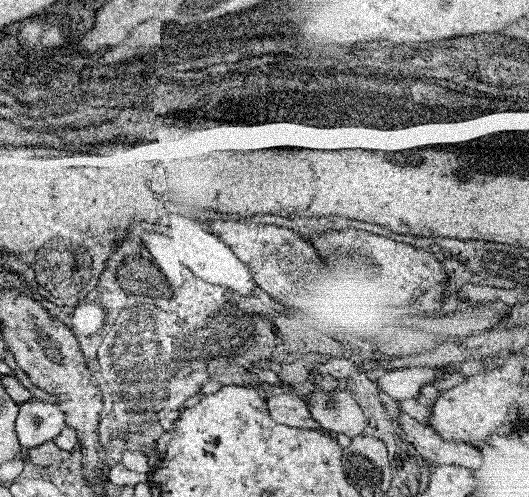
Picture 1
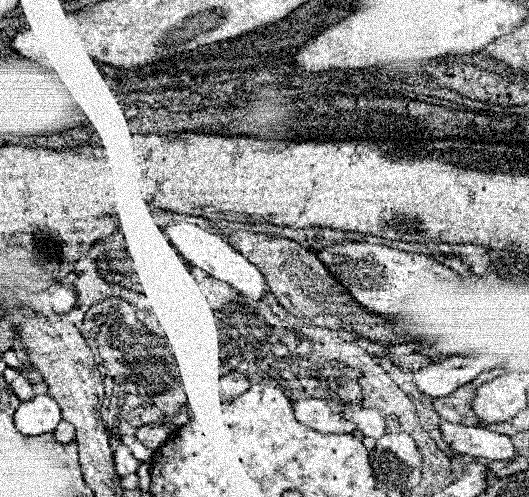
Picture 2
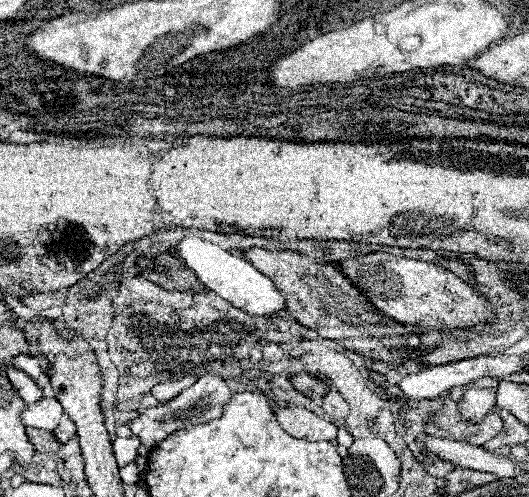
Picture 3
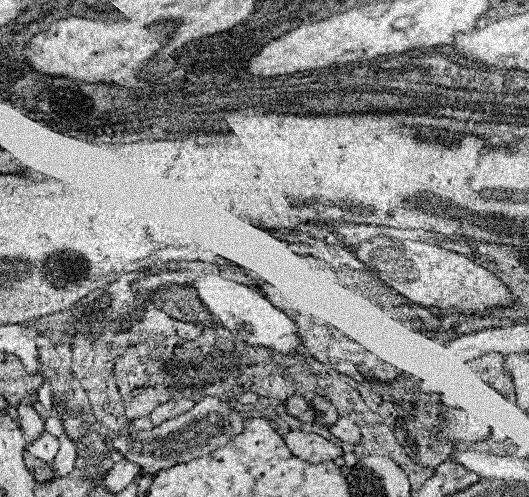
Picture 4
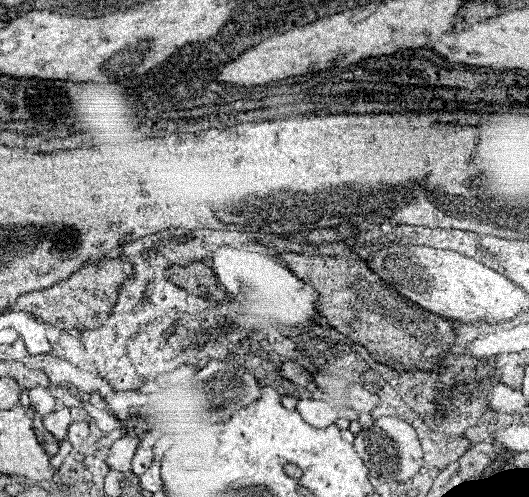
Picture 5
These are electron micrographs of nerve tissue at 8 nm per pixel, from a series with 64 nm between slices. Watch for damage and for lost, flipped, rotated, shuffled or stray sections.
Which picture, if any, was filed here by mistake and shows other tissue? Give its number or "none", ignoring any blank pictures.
none

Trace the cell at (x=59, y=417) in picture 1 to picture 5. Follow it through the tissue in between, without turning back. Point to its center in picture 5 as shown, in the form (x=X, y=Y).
(x=58, y=423)

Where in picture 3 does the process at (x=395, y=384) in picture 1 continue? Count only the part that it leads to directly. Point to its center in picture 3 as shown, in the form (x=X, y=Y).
(x=430, y=383)

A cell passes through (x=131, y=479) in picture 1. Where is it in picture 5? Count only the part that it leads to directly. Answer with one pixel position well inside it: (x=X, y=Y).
(x=120, y=458)

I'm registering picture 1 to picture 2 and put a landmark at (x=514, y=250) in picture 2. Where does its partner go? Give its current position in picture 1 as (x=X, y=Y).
(x=515, y=250)

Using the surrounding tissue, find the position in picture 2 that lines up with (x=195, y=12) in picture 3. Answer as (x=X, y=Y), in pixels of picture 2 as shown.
(x=198, y=5)

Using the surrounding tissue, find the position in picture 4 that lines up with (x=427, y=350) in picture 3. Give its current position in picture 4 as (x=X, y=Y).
(x=430, y=322)

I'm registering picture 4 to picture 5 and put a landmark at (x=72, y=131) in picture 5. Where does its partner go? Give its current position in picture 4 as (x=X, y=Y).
(x=96, y=132)

